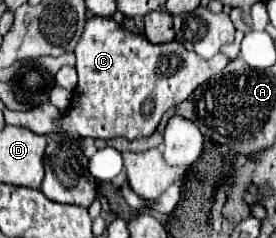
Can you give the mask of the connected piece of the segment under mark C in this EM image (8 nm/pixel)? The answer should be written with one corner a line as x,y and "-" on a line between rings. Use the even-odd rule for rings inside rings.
105,17
87,19
81,41
75,47
79,85
73,91
71,105
63,119
63,129
95,139
125,137
133,141
149,137
167,109
185,101
193,89
229,63
225,53
203,59
175,41
155,45
143,33
133,33
139,29
131,19
123,25

